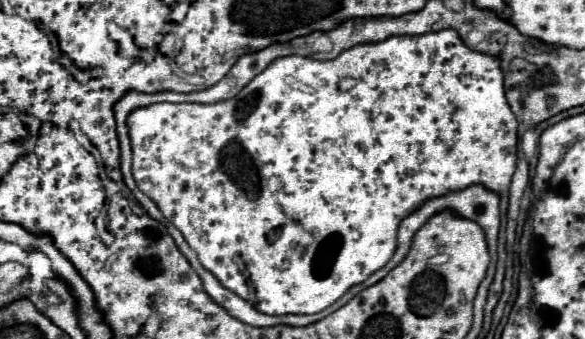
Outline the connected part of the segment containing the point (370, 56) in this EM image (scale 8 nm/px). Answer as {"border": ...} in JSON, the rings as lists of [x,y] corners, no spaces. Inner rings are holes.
{"border":[[[441,30],[441,32],[431,32],[431,34],[423,34],[423,36],[393,36],[393,38],[387,38],[387,40],[385,40],[385,42],[377,42],[377,44],[361,44],[361,46],[353,46],[353,48],[349,48],[349,50],[345,50],[345,52],[343,52],[343,54],[339,54],[339,56],[337,56],[337,58],[335,58],[335,60],[329,60],[329,62],[319,62],[319,60],[313,60],[313,58],[303,58],[303,56],[285,56],[285,58],[277,58],[277,60],[275,60],[275,62],[273,62],[273,64],[269,64],[269,66],[267,66],[267,68],[265,68],[265,72],[261,72],[261,74],[259,74],[259,76],[255,76],[255,78],[253,78],[253,80],[251,80],[251,82],[249,82],[249,84],[247,84],[247,86],[245,86],[245,88],[243,88],[243,90],[241,90],[241,92],[239,92],[239,94],[237,94],[237,96],[235,96],[235,98],[231,98],[231,100],[225,100],[225,102],[217,102],[217,104],[167,104],[167,102],[163,102],[163,104],[153,104],[153,106],[147,106],[147,108],[141,108],[141,110],[135,110],[135,112],[133,112],[133,114],[131,114],[131,116],[129,116],[129,136],[131,136],[131,148],[133,148],[133,170],[135,170],[135,182],[137,182],[137,186],[139,186],[139,190],[141,190],[141,192],[143,192],[143,194],[147,194],[147,196],[149,196],[149,198],[151,198],[151,200],[153,200],[153,202],[155,202],[155,204],[157,204],[157,206],[159,206],[159,210],[161,210],[161,212],[163,212],[163,216],[165,216],[165,218],[167,218],[167,220],[169,220],[169,222],[173,222],[173,226],[175,226],[175,228],[177,228],[177,230],[179,230],[179,232],[181,232],[181,234],[183,234],[183,236],[185,236],[185,240],[187,240],[187,244],[189,244],[189,246],[191,246],[191,248],[193,248],[193,250],[195,250],[195,252],[197,252],[197,256],[199,256],[199,262],[201,262],[201,264],[203,264],[203,266],[205,266],[205,268],[207,268],[207,270],[209,270],[209,272],[211,272],[211,274],[215,274],[215,276],[217,276],[217,278],[221,278],[221,284],[223,284],[223,286],[225,286],[225,288],[229,288],[229,290],[233,290],[233,292],[235,292],[235,294],[239,294],[239,296],[241,296],[241,298],[245,298],[245,300],[247,300],[247,302],[251,302],[251,304],[253,304],[253,306],[255,306],[255,308],[257,308],[257,310],[261,310],[261,312],[263,312],[263,314],[277,314],[277,316],[281,316],[281,314],[315,314],[315,312],[321,312],[321,310],[325,310],[325,308],[327,308],[327,306],[331,306],[331,304],[333,304],[333,302],[335,302],[335,300],[337,300],[337,298],[341,298],[341,296],[343,296],[343,294],[345,294],[345,292],[347,292],[347,288],[351,288],[351,286],[355,286],[355,284],[361,284],[361,282],[365,282],[365,280],[367,280],[367,278],[369,278],[369,276],[371,276],[371,274],[373,274],[373,272],[375,272],[375,270],[379,270],[379,268],[381,268],[381,266],[385,266],[385,264],[387,264],[387,260],[389,260],[389,258],[391,258],[391,256],[393,256],[393,252],[395,252],[395,240],[397,240],[397,226],[399,226],[399,220],[403,220],[403,218],[405,218],[405,216],[407,216],[407,214],[409,214],[409,212],[413,212],[413,210],[415,210],[415,208],[417,208],[417,206],[421,206],[421,204],[423,204],[423,202],[425,202],[425,200],[429,200],[429,198],[433,198],[433,196],[443,196],[443,194],[447,194],[447,192],[449,192],[449,190],[461,190],[461,188],[467,188],[467,186],[471,186],[471,184],[483,184],[483,186],[485,186],[485,188],[489,188],[489,190],[493,190],[493,192],[497,192],[497,194],[499,194],[499,196],[501,196],[501,212],[503,212],[503,214],[505,214],[505,212],[507,212],[507,196],[509,196],[509,184],[511,184],[511,176],[513,176],[513,172],[515,172],[515,164],[517,164],[517,143],[518,143],[518,140],[519,140],[519,136],[518,136],[518,134],[517,134],[517,133],[518,133],[518,125],[519,125],[519,123],[518,123],[518,121],[517,121],[517,118],[515,118],[515,116],[513,116],[513,112],[511,112],[511,108],[509,108],[509,104],[507,104],[507,100],[505,100],[505,90],[503,90],[503,72],[501,72],[501,66],[499,66],[499,60],[497,60],[497,58],[493,58],[493,56],[487,56],[487,54],[481,54],[481,52],[473,52],[473,50],[469,50],[469,48],[467,48],[467,46],[465,46],[465,44],[463,44],[463,42],[461,42],[461,38],[459,38],[459,36],[457,36],[457,32],[455,32],[455,30]],[[353,78],[355,78],[355,86],[353,86]],[[337,80],[341,80],[341,82],[339,82],[339,88],[341,88],[341,90],[349,90],[349,88],[351,88],[351,86],[353,86],[353,88],[351,88],[351,90],[349,90],[349,92],[339,92],[339,90],[337,90]]]}

